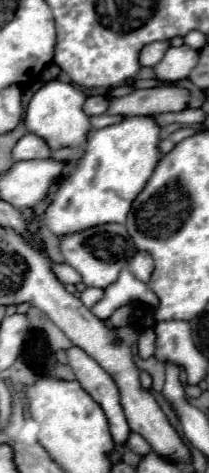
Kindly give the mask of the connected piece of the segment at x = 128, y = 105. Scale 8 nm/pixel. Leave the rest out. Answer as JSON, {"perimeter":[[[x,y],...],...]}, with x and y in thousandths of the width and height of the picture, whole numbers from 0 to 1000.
{"perimeter":[[[742,184],[742,188],[665,188],[608,205],[550,209],[512,239],[522,243],[713,243],[713,239],[809,239],[876,235],[904,214],[904,192],[866,184]]]}

